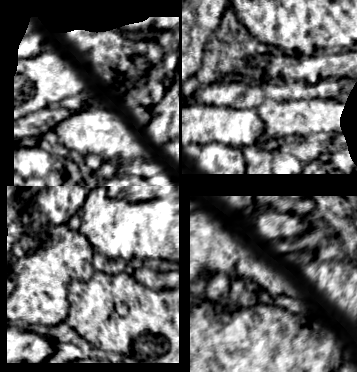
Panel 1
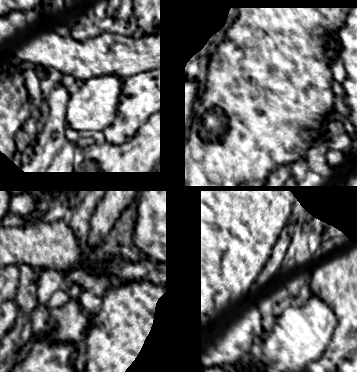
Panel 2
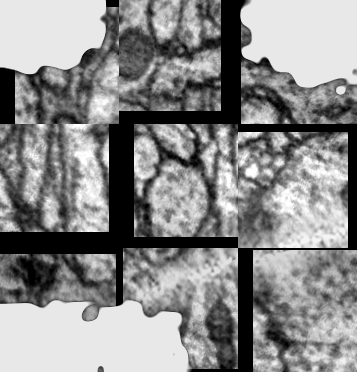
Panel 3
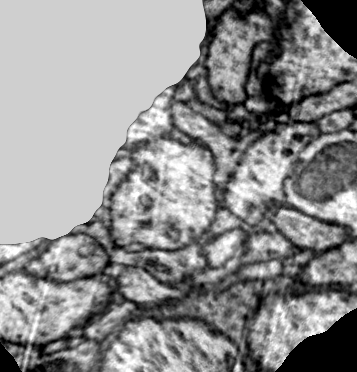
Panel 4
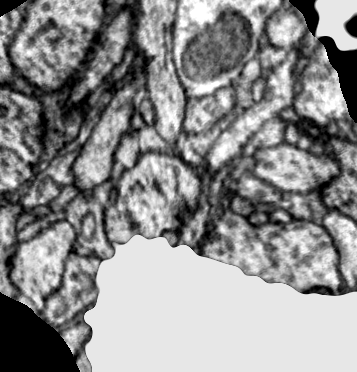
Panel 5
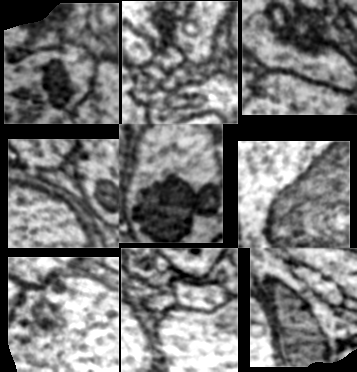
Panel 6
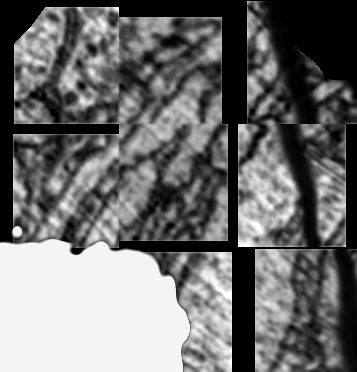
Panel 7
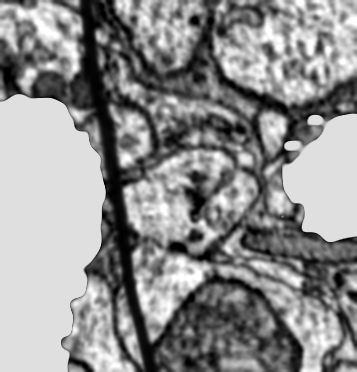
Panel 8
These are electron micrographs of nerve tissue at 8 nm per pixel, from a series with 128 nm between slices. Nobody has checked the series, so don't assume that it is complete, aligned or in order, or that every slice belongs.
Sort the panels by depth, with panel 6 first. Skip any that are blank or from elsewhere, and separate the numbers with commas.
6, 8, 4, 5, 3, 2, 1, 7

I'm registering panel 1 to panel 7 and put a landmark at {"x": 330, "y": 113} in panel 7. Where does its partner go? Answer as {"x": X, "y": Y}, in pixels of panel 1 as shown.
{"x": 37, "y": 265}

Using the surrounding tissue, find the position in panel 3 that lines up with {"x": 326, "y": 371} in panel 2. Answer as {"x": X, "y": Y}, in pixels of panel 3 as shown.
{"x": 49, "y": 220}

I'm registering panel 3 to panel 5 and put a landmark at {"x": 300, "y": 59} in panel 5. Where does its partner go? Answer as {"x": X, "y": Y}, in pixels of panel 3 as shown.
{"x": 195, "y": 6}

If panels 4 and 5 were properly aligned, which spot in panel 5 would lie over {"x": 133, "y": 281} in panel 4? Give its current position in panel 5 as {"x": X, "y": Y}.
{"x": 70, "y": 210}

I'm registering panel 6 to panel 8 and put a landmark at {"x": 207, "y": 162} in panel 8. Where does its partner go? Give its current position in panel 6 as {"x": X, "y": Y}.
{"x": 141, "y": 234}

